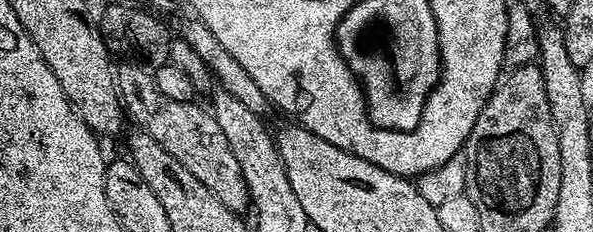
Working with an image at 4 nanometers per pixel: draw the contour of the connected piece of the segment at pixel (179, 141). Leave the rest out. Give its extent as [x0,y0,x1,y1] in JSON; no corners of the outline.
[116,62,251,213]

